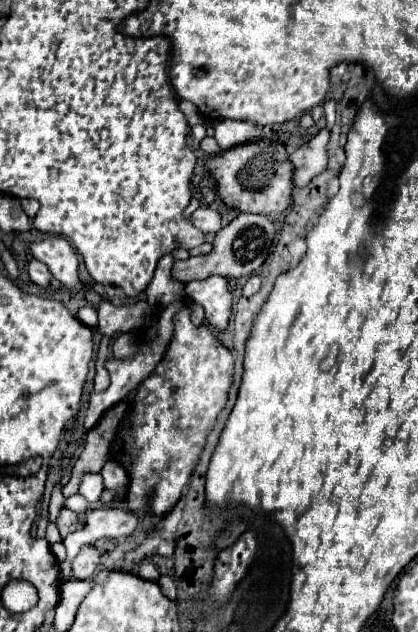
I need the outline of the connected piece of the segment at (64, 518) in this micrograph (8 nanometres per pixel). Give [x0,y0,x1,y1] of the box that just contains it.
[55,507,81,537]

